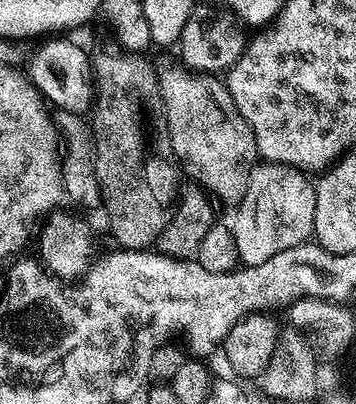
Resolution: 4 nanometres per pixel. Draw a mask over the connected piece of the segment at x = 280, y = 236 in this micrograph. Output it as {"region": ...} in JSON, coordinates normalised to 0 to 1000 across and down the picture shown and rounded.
{"region":[[[736,399],[716,411],[680,500],[666,505],[669,535],[652,550],[669,639],[683,653],[753,646],[753,636],[775,636],[775,626],[798,626],[798,616],[820,616],[879,584],[885,460],[885,446],[862,426],[815,413],[806,403]]]}

